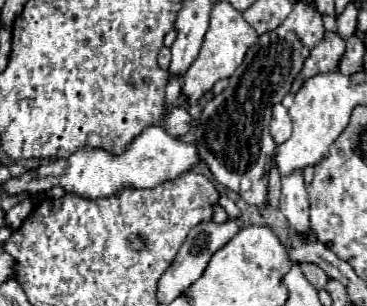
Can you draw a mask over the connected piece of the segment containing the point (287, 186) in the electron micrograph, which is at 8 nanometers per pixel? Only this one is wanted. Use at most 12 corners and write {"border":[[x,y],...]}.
{"border":[[302,170],[282,176],[280,210],[290,228],[310,232]]}

